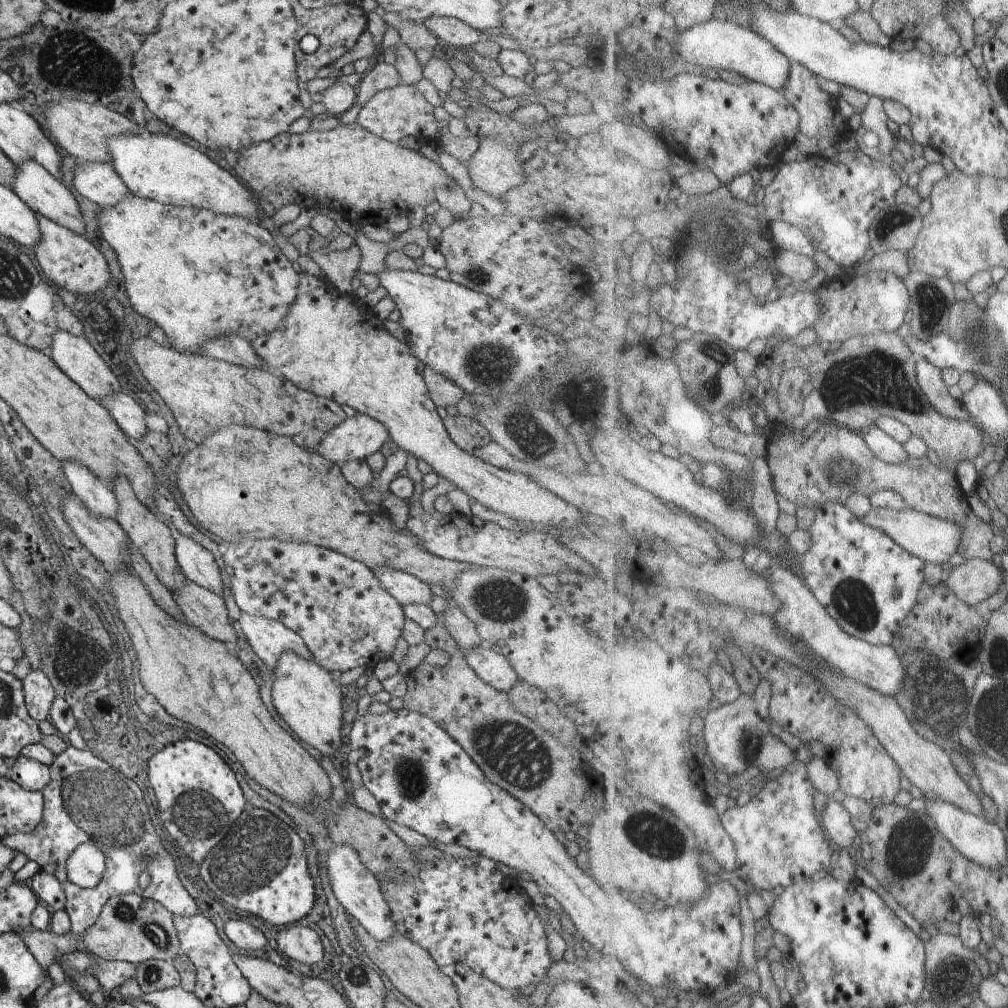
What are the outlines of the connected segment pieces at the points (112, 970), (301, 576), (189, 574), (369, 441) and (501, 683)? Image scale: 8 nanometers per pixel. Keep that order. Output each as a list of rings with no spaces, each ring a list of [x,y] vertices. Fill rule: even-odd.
[[[84,952],[86,956],[92,956],[94,964],[92,970],[99,980],[101,990],[115,997],[120,986],[129,978],[137,976],[137,966],[129,961],[107,961],[90,952]]]
[[[246,538],[230,543],[223,559],[224,570],[230,576],[230,592],[241,612],[280,621],[300,635],[315,661],[326,670],[343,673],[358,666],[376,667],[380,660],[391,658],[402,637],[403,607],[382,588],[373,570],[363,562],[312,543]]]
[[[183,535],[175,540],[175,557],[188,581],[223,596],[220,568],[212,552]]]
[[[357,413],[335,426],[316,452],[341,466],[347,462],[366,460],[389,439],[388,430],[381,422],[367,414]]]
[[[480,643],[465,656],[473,671],[498,692],[508,694],[519,681],[518,674],[512,668],[510,661],[504,655],[492,651],[487,645]]]

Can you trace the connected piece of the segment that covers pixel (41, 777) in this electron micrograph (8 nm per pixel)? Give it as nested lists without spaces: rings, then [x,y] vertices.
[[[20,754],[9,768],[8,777],[28,791],[41,791],[48,784],[51,772],[50,767]]]

